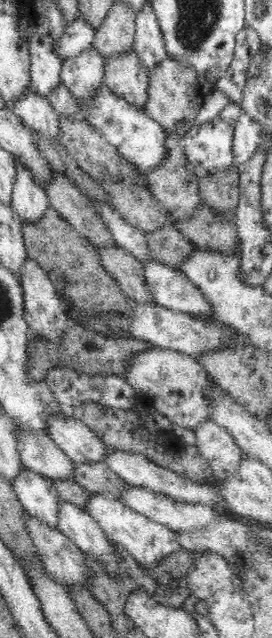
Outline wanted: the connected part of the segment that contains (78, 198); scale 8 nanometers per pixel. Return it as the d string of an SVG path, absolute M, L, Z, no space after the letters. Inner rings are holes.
M51 171L46 194L53 209L94 247L104 249L116 244L94 204L64 174Z

